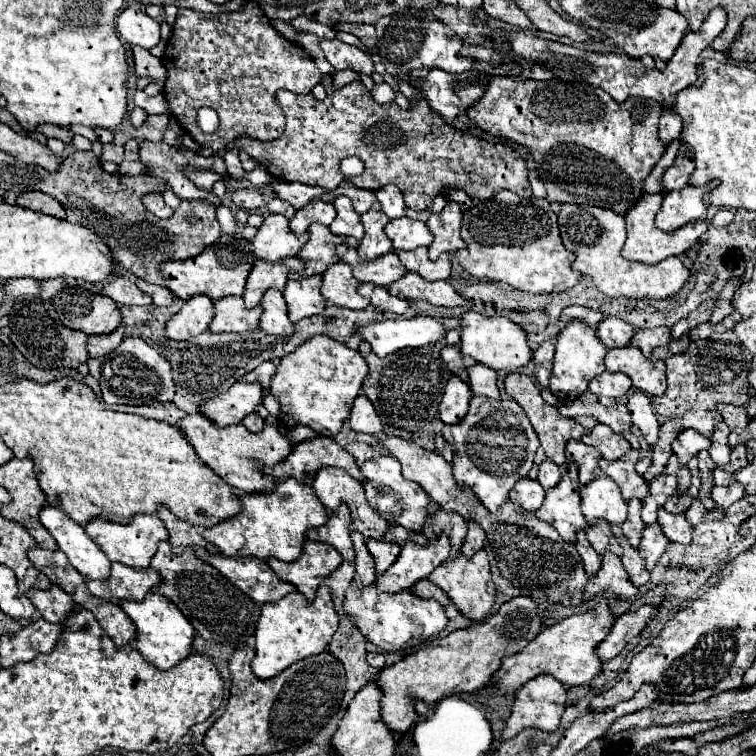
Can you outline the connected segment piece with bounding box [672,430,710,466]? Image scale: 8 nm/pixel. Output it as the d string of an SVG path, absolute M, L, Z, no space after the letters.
M684 430L678 440L672 444L672 452L678 456L680 464L686 466L690 462L692 456L696 456L700 450L708 450L710 448L710 440L702 434L698 434L696 430Z

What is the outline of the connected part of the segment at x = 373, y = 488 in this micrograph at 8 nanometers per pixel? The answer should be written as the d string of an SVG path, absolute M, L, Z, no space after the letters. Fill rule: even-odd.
M378 456L374 460L366 460L360 466L362 474L366 476L366 498L370 502L370 506L390 524L402 526L406 530L412 532L422 532L426 526L426 518L428 518L428 502L430 498L426 496L426 492L422 492L422 488L410 480L404 480L402 472L400 472L400 462L394 456Z

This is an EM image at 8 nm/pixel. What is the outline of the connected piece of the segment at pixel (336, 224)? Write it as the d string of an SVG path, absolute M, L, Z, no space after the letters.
M338 196L334 200L334 206L336 206L336 212L338 216L334 218L334 222L330 224L330 230L338 236L352 236L356 240L362 240L364 236L364 226L360 222L360 216L356 214L352 202L348 196Z

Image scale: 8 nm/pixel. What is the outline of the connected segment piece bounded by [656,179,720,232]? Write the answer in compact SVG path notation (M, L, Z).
M714 179L702 188L686 186L682 190L674 190L664 194L662 208L656 216L656 226L664 232L672 232L682 228L688 222L706 218L706 206L702 202L702 194L719 186L720 181Z

